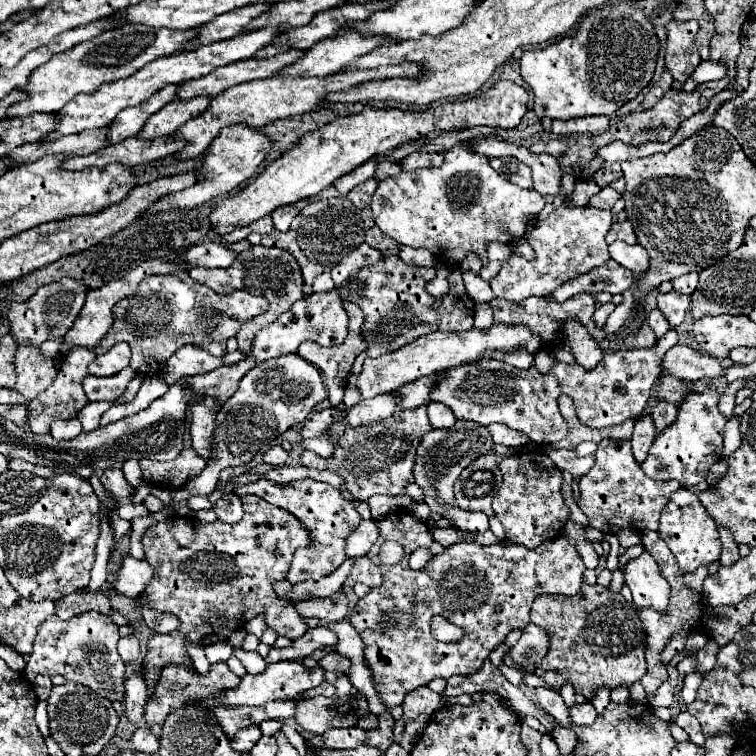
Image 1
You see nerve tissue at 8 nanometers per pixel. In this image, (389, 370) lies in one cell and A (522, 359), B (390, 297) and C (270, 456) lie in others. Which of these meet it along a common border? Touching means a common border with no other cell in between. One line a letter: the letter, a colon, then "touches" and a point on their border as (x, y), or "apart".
A: touches (518, 349)
B: touches (419, 338)
C: apart

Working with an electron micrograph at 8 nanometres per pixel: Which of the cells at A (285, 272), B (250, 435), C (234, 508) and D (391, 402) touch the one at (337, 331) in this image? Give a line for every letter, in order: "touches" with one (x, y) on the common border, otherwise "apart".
A: touches (267, 325)
B: touches (277, 357)
C: apart
D: apart

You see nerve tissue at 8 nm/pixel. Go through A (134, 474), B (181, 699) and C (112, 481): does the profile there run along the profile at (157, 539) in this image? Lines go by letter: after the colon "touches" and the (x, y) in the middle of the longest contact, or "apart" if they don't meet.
A: apart
B: touches (164, 667)
C: apart

